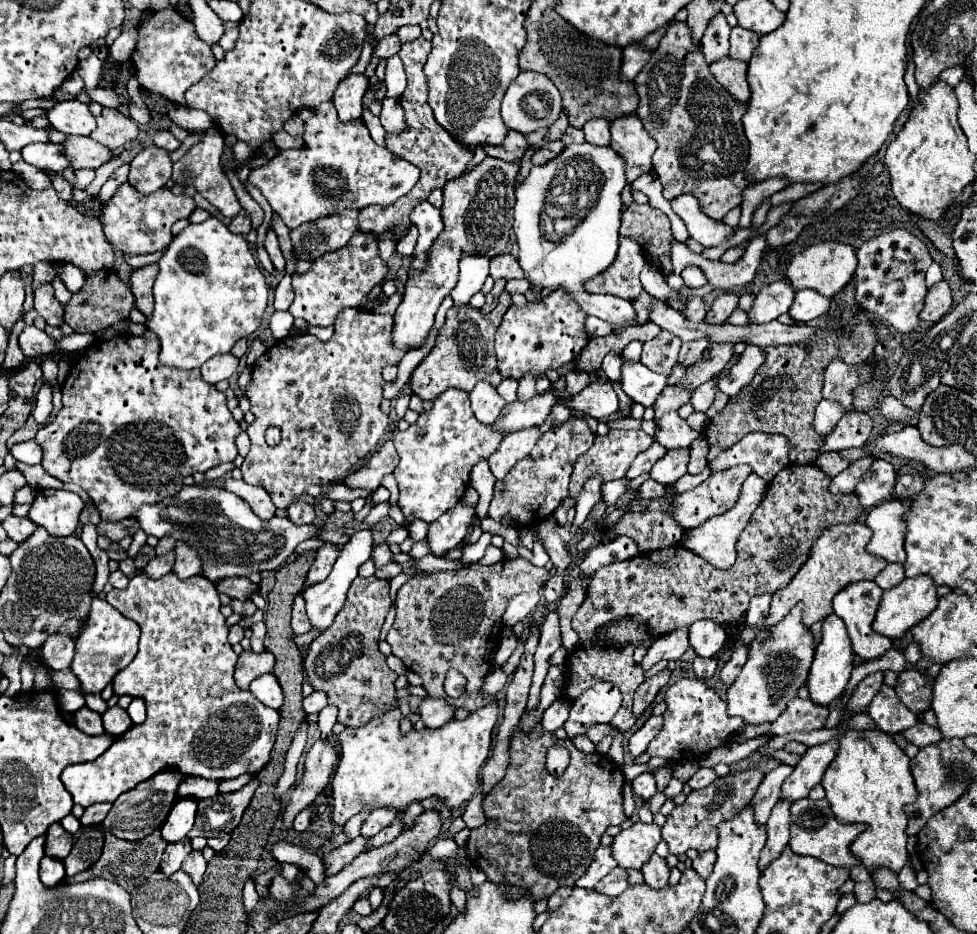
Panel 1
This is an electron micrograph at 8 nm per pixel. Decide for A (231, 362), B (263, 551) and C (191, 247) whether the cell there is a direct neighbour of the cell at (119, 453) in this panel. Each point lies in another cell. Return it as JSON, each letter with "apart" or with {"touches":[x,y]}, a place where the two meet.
{"A":{"touches":[204,379]},"B":{"touches":[158,502]},"C":{"touches":[165,363]}}

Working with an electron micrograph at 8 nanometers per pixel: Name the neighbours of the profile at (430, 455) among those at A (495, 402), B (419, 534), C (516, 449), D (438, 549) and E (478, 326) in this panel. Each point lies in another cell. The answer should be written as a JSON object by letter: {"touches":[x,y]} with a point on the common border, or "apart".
{"A":{"touches":[474,414]},"B":{"touches":[421,519]},"C":{"touches":[496,448]},"D":{"touches":[451,507]},"E":{"touches":[451,387]}}

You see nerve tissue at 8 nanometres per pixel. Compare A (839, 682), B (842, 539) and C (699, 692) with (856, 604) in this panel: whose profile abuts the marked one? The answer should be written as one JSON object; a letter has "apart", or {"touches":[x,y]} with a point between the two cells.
{"A":{"touches":[846,632]},"B":{"touches":[845,587]},"C":"apart"}

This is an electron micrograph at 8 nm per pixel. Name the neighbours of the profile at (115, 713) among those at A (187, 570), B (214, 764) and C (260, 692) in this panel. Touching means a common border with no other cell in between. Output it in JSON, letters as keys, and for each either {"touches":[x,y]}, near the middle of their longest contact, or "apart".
{"A":"apart","B":{"touches":[126,730]},"C":"apart"}

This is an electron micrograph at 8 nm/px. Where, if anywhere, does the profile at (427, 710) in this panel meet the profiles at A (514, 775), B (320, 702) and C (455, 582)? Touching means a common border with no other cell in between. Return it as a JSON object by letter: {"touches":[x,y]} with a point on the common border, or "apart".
{"A":"apart","B":"apart","C":{"touches":[444,699]}}

